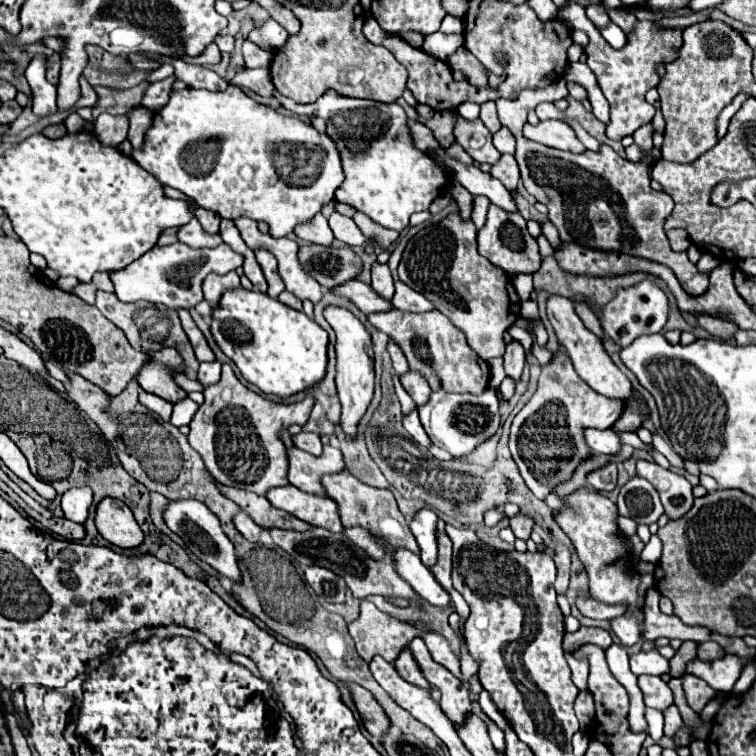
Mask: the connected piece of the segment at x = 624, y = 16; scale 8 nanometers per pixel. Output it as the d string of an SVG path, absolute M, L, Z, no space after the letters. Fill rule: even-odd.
M607 9L611 21L618 25L625 31L625 33L631 33L637 25L637 17L631 15L631 13L625 13L625 11L619 11L619 9Z

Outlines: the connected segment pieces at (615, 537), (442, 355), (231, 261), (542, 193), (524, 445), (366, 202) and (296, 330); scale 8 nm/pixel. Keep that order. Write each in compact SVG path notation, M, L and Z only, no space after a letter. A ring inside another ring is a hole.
M581 487L565 497L561 497L563 505L553 511L553 517L557 525L563 529L563 533L571 539L575 545L575 551L585 565L587 577L589 577L589 591L595 601L603 601L609 605L625 605L627 613L635 615L637 619L645 619L643 609L639 609L639 585L641 585L641 573L635 573L631 569L631 549L627 537L621 533L617 525L617 505L591 487Z
M437 309L427 313L383 311L369 313L369 323L387 333L405 353L409 367L425 377L431 389L445 389L449 393L481 395L489 383L489 365L469 347L465 335Z
M185 243L173 245L155 245L151 251L141 255L137 261L127 265L121 271L111 273L111 281L115 285L115 295L125 303L135 303L139 299L151 303L163 303L169 309L193 309L201 301L201 281L209 273L227 273L241 267L243 257L229 249L225 243L209 249L193 249Z
M651 125L640 127L632 135L635 143L641 147L641 151L645 153L645 157L641 161L627 161L623 157L619 157L609 145L601 143L599 151L583 151L583 153L571 153L571 151L559 151L553 147L545 147L541 143L529 141L521 137L521 131L515 129L515 137L517 137L517 163L521 169L521 179L525 189L541 203L547 205L549 209L549 221L557 227L559 237L565 243L577 243L581 247L589 247L595 251L605 251L605 253L623 253L623 255L633 255L633 257L643 257L649 261L657 261L667 265L679 279L681 287L691 293L691 295L701 295L707 285L707 273L697 273L697 267L687 259L687 253L681 251L673 251L671 243L665 235L665 219L671 215L673 211L673 199L669 195L665 195L665 191L655 191L651 189L651 179L649 179L649 165L651 165L651 149L653 149L653 141L651 141L653 129ZM565 163L577 165L579 169L587 171L589 175L597 177L597 179L585 179L585 173L573 173L573 171L565 171Z
M561 347L539 375L539 387L525 407L513 417L509 433L509 451L521 471L523 481L537 499L543 499L551 487L569 479L581 459L589 455L583 439L585 427L611 429L623 413L623 403L593 391L573 369L569 355Z
M276 89L274 96L291 113L325 119L327 133L341 155L345 173L345 181L337 187L335 199L365 213L381 227L403 231L409 225L409 217L417 211L427 211L451 181L451 173L443 169L435 157L415 147L407 115L397 103L351 99L335 89L327 89L309 105L297 104L280 95Z
M243 287L225 291L219 307L213 309L211 333L241 375L267 395L291 397L321 383L327 373L327 331L303 311L295 311L265 293Z

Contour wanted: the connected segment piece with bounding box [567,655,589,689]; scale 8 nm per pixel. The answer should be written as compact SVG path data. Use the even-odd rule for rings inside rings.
M567 655L569 661L571 661L571 671L573 671L573 683L579 687L579 689L587 689L587 681L589 674L589 665L585 661L577 661L577 659L571 659L571 655Z

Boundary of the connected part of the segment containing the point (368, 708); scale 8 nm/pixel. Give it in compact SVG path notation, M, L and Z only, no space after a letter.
M351 685L351 697L361 713L365 729L371 735L381 739L385 733L389 733L389 727L391 727L389 715L385 713L385 709L377 703L377 699L367 689L363 689L361 685Z

